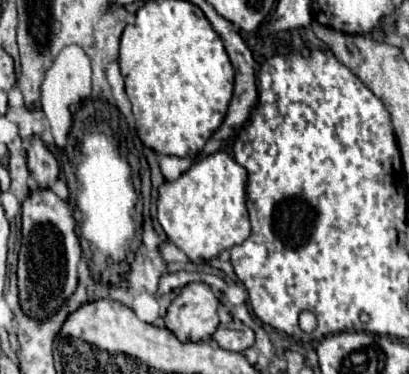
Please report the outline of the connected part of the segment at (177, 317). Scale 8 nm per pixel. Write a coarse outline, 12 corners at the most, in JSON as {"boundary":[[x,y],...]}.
{"boundary":[[189,283],[165,325],[179,341],[201,341],[219,325],[219,297]]}

